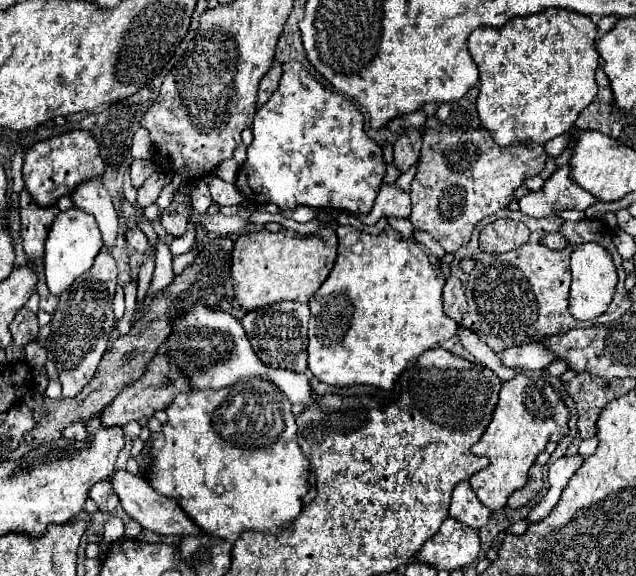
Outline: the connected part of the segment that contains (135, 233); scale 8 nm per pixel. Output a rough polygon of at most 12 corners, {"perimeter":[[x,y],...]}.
{"perimeter":[[129,228],[125,240],[133,250],[151,248],[147,236],[139,228]]}

